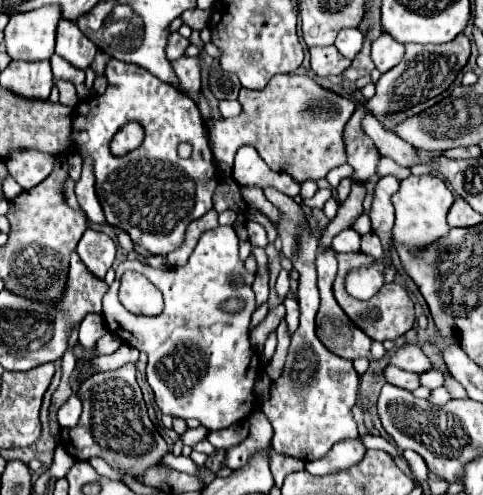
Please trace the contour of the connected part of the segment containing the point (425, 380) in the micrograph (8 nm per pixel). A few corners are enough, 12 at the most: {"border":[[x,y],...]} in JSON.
{"border":[[437,370],[419,374],[419,384],[427,390],[443,386]]}

